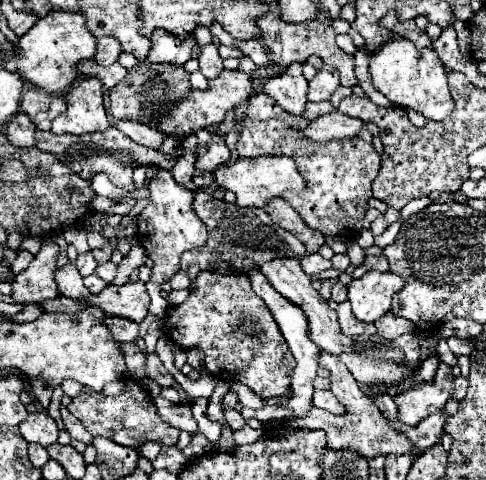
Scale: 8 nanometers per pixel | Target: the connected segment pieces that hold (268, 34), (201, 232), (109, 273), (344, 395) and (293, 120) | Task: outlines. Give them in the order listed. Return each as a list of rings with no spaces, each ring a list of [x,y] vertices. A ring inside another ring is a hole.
[[[274,8],[272,12],[268,12],[266,16],[262,16],[258,22],[256,22],[262,30],[262,38],[260,42],[266,46],[266,50],[270,52],[270,58],[274,64],[280,64],[280,66],[290,66],[292,62],[304,62],[308,56],[320,56],[326,64],[334,66],[338,72],[340,72],[340,84],[342,86],[356,86],[358,80],[354,72],[354,56],[352,54],[346,54],[344,50],[340,50],[334,42],[336,34],[332,32],[330,28],[330,18],[320,10],[318,18],[316,20],[310,20],[310,22],[302,22],[302,24],[288,24],[288,22],[282,22],[280,20],[280,14],[278,10]]]
[[[168,170],[156,172],[156,176],[150,180],[150,192],[152,192],[150,204],[138,216],[138,234],[148,236],[148,256],[154,262],[152,276],[145,283],[150,297],[149,312],[159,319],[164,319],[169,303],[160,297],[160,284],[170,281],[172,276],[180,270],[182,252],[200,248],[208,240],[208,228],[196,216],[196,212],[192,208],[194,192],[176,184],[176,180],[172,178],[172,174]]]
[[[106,262],[106,264],[102,264],[102,266],[98,266],[96,268],[96,274],[104,280],[104,282],[112,282],[114,280],[114,276],[116,276],[116,264],[114,262]]]
[[[320,352],[320,366],[330,370],[330,382],[332,382],[330,390],[342,402],[342,406],[346,406],[346,414],[336,416],[336,414],[330,414],[326,410],[312,408],[306,418],[296,418],[298,428],[322,428],[328,434],[328,446],[330,448],[334,448],[334,450],[352,448],[366,458],[374,458],[378,454],[390,454],[390,452],[412,454],[412,442],[404,436],[404,432],[396,432],[394,428],[390,428],[390,424],[386,422],[386,418],[382,416],[382,412],[378,410],[374,400],[364,394],[360,384],[356,384],[352,374],[346,370],[344,364],[340,364],[340,360],[336,360],[336,356]]]
[[[254,94],[252,100],[248,100],[248,110],[236,147],[241,158],[254,158],[260,154],[290,156],[296,162],[298,172],[304,176],[307,189],[303,195],[286,193],[283,199],[310,228],[320,230],[324,236],[336,234],[356,240],[364,224],[368,198],[372,196],[372,182],[380,170],[380,156],[374,146],[362,138],[320,144],[304,138],[302,128],[302,116],[284,114],[284,110],[270,96]]]

